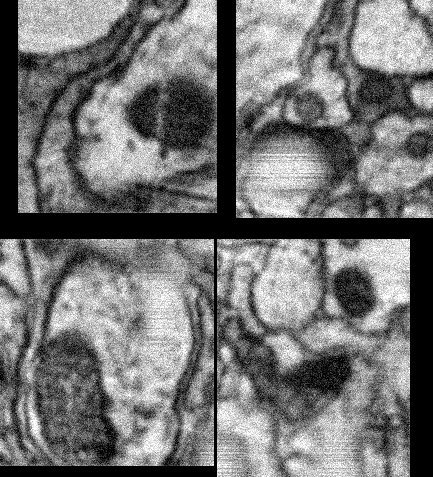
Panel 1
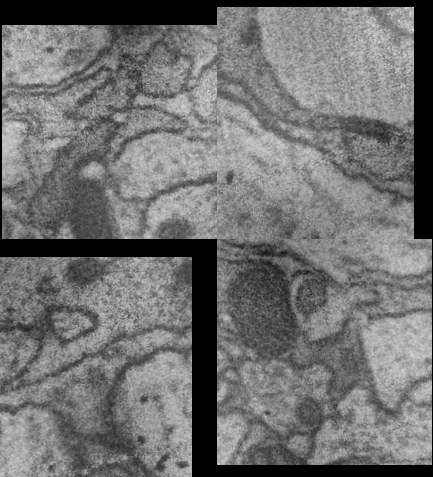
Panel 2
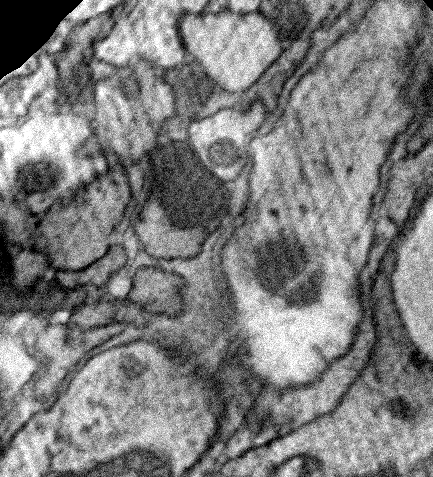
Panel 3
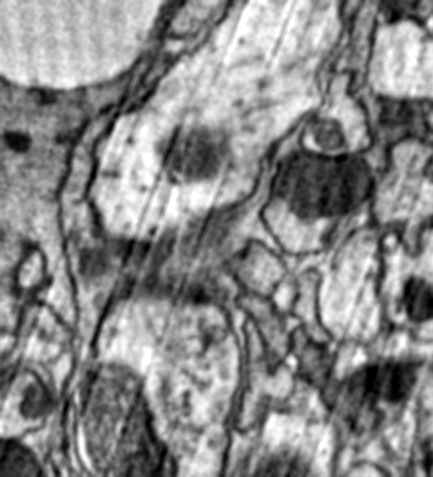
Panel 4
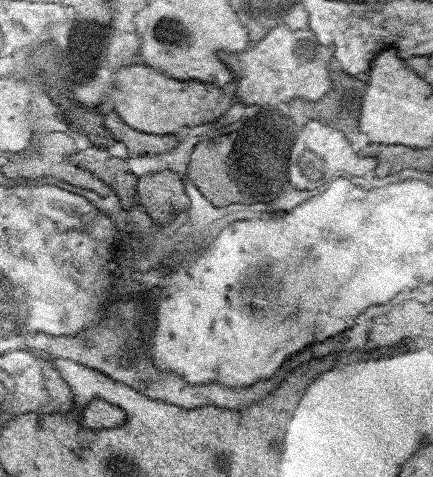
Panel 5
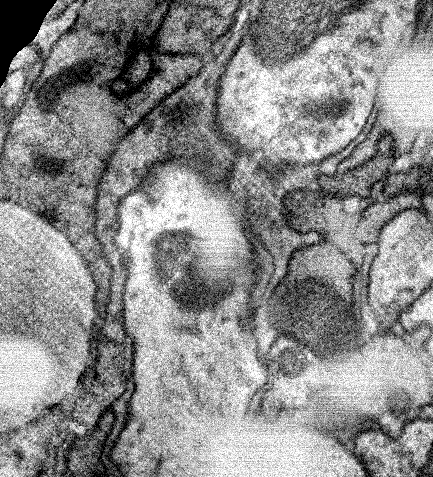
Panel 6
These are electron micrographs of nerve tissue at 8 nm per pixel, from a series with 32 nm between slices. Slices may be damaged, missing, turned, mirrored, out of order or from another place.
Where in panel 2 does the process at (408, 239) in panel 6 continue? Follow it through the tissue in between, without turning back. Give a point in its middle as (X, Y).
(155, 160)

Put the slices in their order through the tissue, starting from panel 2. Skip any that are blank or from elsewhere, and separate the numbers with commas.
2, 5, 4, 3, 1, 6

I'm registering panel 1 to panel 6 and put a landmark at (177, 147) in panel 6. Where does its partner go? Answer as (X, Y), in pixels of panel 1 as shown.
(83, 196)

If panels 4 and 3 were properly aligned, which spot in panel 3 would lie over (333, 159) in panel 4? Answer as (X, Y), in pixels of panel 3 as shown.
(200, 165)

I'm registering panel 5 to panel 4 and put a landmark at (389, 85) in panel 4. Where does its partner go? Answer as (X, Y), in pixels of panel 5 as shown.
(374, 117)

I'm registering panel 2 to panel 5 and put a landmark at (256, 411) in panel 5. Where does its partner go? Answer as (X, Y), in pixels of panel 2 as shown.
(231, 71)

